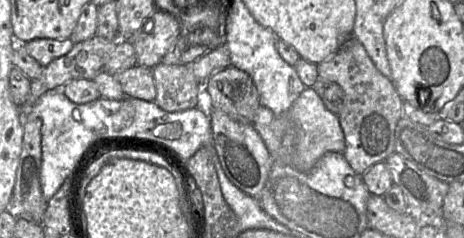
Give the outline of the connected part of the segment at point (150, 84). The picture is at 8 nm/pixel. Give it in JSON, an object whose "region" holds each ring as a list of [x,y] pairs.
{"region":[[[136,65],[116,76],[126,97],[152,102],[156,98],[153,68]]]}

